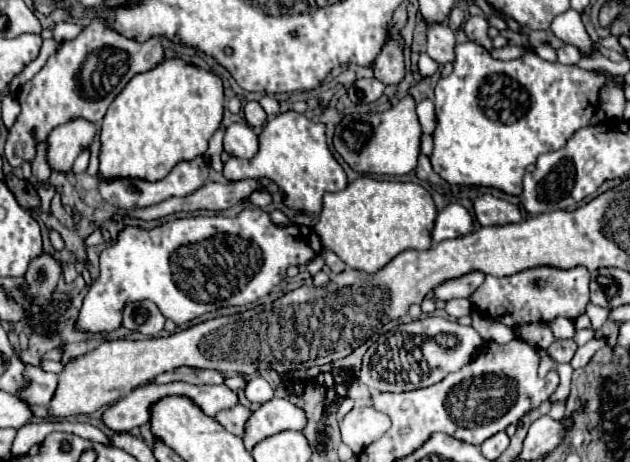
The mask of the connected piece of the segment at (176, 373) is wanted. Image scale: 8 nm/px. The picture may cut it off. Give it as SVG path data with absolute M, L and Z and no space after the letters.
M177 368L173 372L161 374L153 380L155 384L167 382L189 382L189 384L223 384L223 374L215 370L201 370L201 368Z

